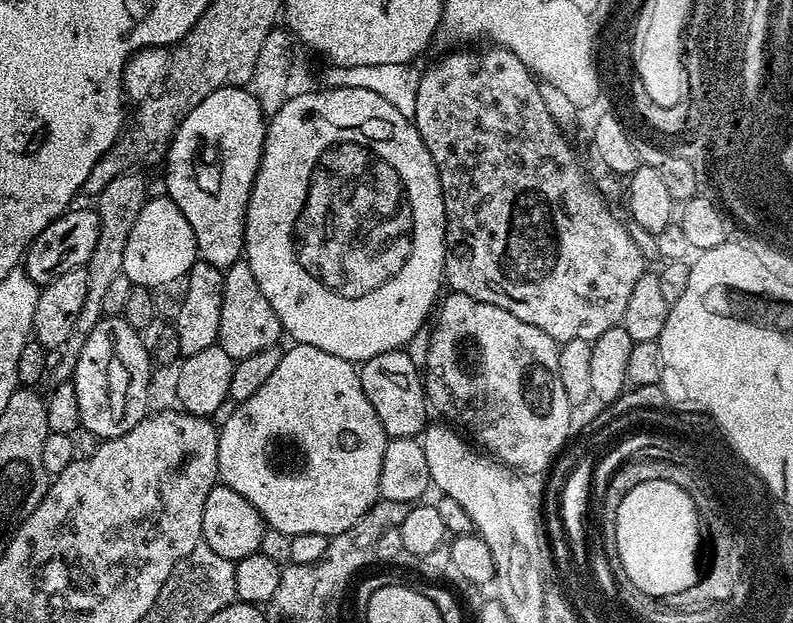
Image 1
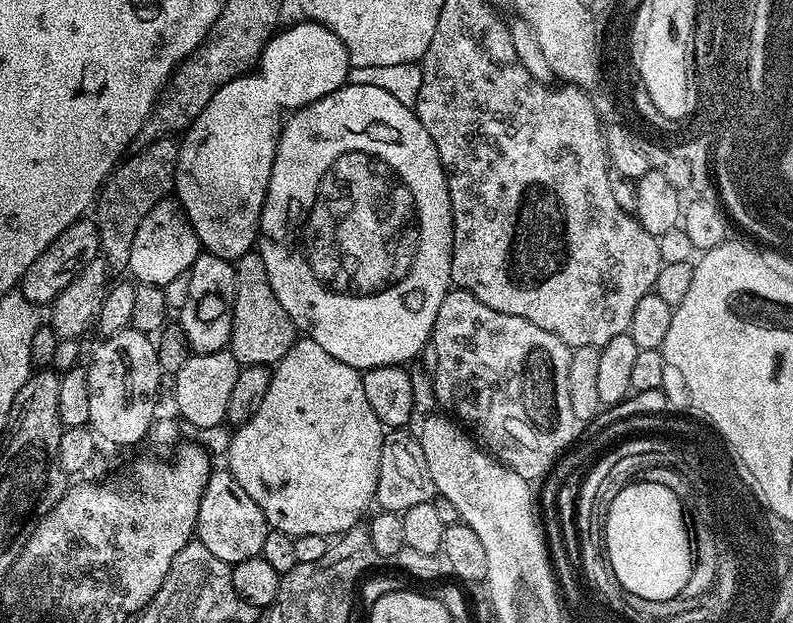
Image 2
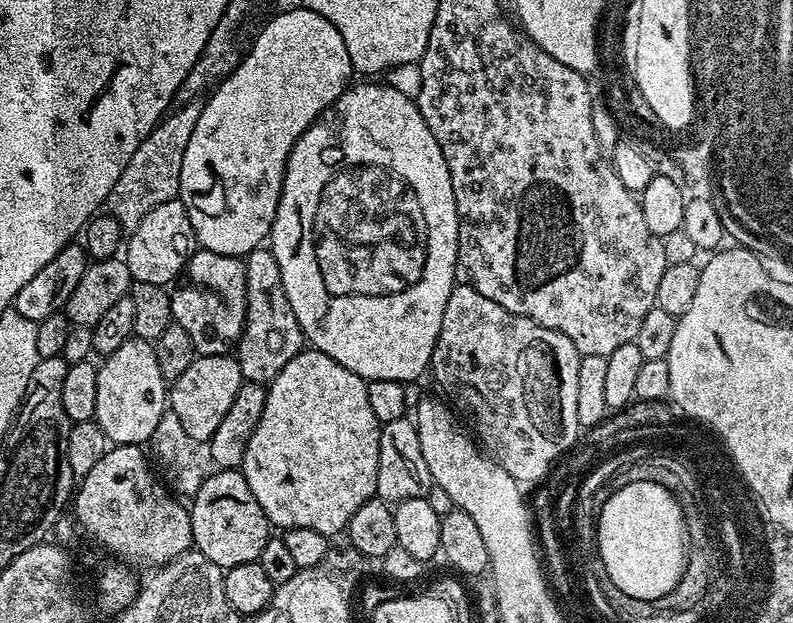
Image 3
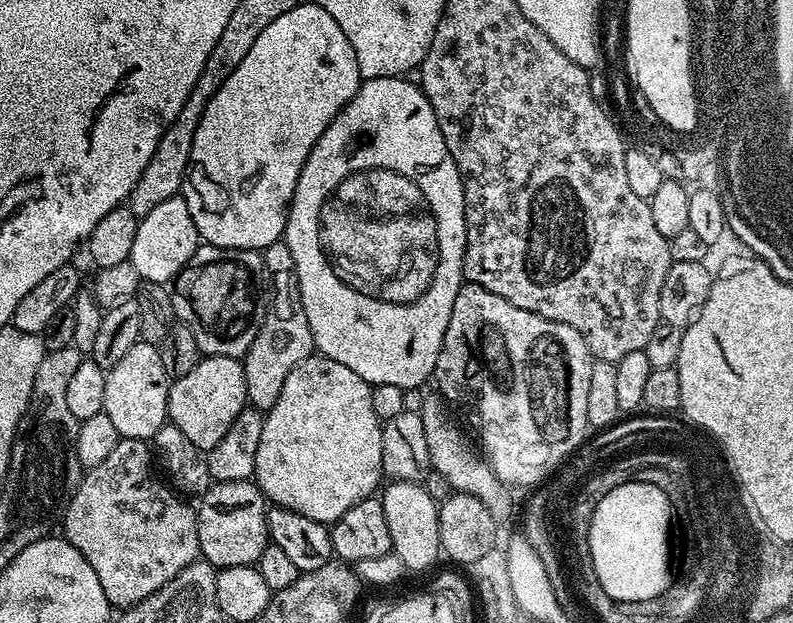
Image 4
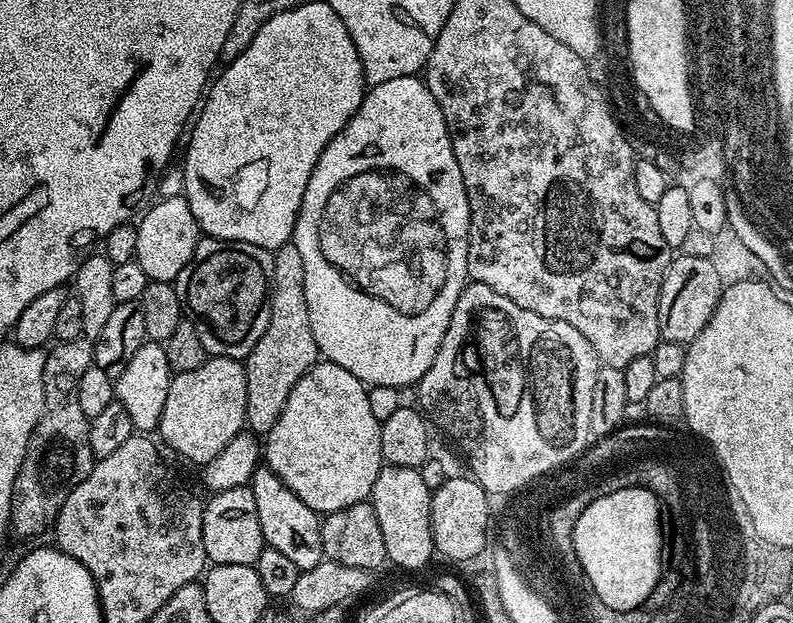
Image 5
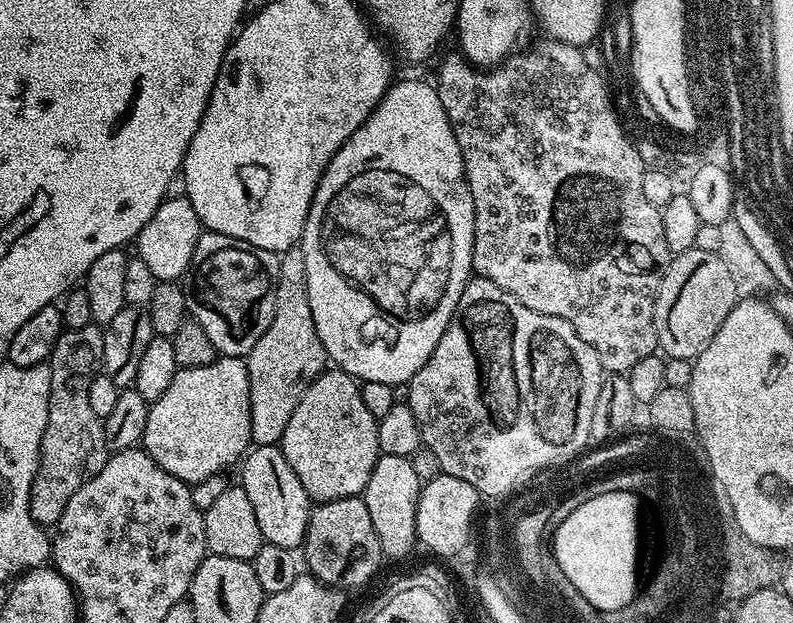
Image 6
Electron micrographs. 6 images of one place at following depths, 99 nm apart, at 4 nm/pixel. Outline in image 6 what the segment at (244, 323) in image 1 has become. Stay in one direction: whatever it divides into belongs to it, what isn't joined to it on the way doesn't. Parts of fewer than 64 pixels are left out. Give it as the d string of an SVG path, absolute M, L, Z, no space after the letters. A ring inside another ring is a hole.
M298 246L279 253L279 258L278 294L274 298L274 318L266 334L262 334L258 342L254 342L246 357L250 378L250 434L253 445L279 445L286 430L286 422L290 422L290 414L294 414L294 406L298 406L304 391L319 378L329 363L326 350L322 346L322 338L318 338L318 330L314 326L314 314L310 314L310 298L306 286L306 258Z

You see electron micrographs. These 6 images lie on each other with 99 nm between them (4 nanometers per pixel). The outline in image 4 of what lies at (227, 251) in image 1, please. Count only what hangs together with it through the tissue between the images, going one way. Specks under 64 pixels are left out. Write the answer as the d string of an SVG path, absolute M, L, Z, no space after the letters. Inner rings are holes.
M299 2L270 22L255 39L242 64L222 82L194 134L182 195L186 206L190 206L190 218L198 226L201 241L219 248L254 252L281 239L294 186L298 186L298 174L302 174L310 150L314 150L318 138L322 138L326 126L334 122L346 102L354 98L361 83L354 46L350 46L338 22L322 6Z

